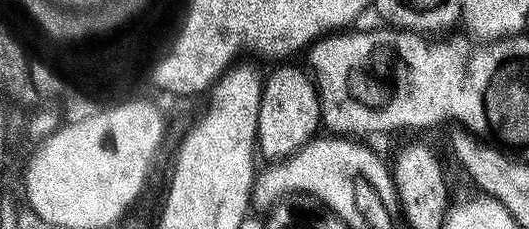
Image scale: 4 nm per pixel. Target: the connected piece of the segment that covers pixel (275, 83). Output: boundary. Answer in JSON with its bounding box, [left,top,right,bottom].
[256,63,319,160]

